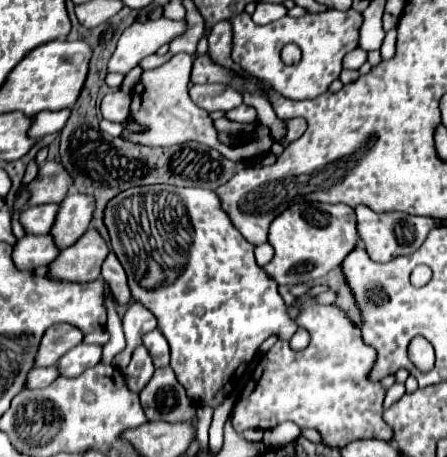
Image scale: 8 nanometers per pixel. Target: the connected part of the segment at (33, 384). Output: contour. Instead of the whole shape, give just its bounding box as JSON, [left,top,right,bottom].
[25,368,59,390]

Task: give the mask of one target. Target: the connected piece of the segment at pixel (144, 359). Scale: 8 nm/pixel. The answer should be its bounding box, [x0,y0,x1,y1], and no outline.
[125,346,155,394]

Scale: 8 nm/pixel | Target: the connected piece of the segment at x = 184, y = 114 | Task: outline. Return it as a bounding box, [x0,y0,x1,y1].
[123,52,274,162]

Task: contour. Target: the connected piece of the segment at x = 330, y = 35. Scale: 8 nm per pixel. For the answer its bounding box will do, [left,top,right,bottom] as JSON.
[231,10,363,100]

